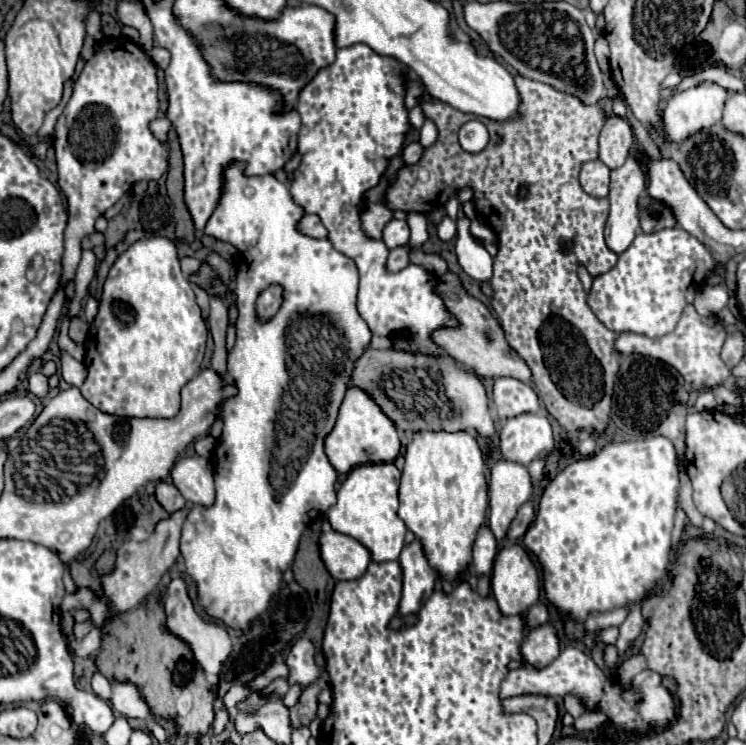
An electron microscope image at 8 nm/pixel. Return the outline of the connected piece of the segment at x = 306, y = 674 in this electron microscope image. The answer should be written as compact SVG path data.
M300 637L294 641L288 657L286 657L286 665L290 669L288 673L288 685L298 683L302 689L306 689L308 685L312 685L314 681L320 679L322 675L322 667L314 661L314 645L310 639Z

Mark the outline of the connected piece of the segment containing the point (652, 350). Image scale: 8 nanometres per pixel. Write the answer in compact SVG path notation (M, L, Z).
M688 305L672 333L668 333L660 339L650 339L650 337L636 335L636 333L620 333L616 337L616 353L620 353L622 357L630 355L630 353L640 353L644 357L660 359L660 361L672 365L674 369L678 369L680 375L684 377L684 381L692 389L702 391L702 389L724 383L724 379L728 379L728 375L730 375L728 367L720 359L720 349L722 349L724 339L726 339L726 329L718 317L702 317L696 313L696 309L692 305Z

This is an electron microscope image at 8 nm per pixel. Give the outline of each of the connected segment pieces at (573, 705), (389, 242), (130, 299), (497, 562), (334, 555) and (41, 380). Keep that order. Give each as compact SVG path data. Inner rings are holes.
M566 695L566 697L564 697L564 709L574 717L574 721L586 711L584 705L582 705L576 697L572 697L572 695Z
M392 219L392 221L388 221L388 225L386 225L384 231L382 231L382 241L386 243L388 249L406 245L408 239L410 239L410 229L408 229L406 221Z
M152 237L152 239L140 239L136 243L132 243L112 265L108 279L104 283L104 291L102 291L102 299L100 299L100 307L98 307L98 315L90 325L88 331L88 339L84 341L86 345L86 357L84 357L84 365L86 365L86 381L80 385L80 393L100 411L110 413L110 415L118 415L118 417L174 417L180 411L180 389L194 377L198 375L202 361L204 361L204 351L206 351L206 339L208 339L208 325L202 319L200 307L194 299L194 291L188 283L188 279L182 275L180 271L180 263L178 263L178 253L176 247L170 239L164 237Z
M508 545L498 551L494 559L490 589L492 589L492 597L498 603L500 613L504 613L506 617L516 613L524 615L540 599L541 580L538 576L538 568L522 545Z
M324 529L320 539L320 557L334 579L356 579L362 577L368 563L370 553L362 547L354 537L342 535L332 529Z
M40 371L30 375L30 385L28 385L28 391L34 393L36 397L46 397L50 387L48 387L48 377L44 377Z

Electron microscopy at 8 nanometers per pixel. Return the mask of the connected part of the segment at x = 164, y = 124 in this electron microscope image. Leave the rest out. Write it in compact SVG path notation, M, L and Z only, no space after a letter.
M160 117L160 119L154 119L152 123L150 123L150 131L152 131L152 135L160 141L160 143L164 143L166 141L166 133L170 131L170 121L166 119L166 117Z

